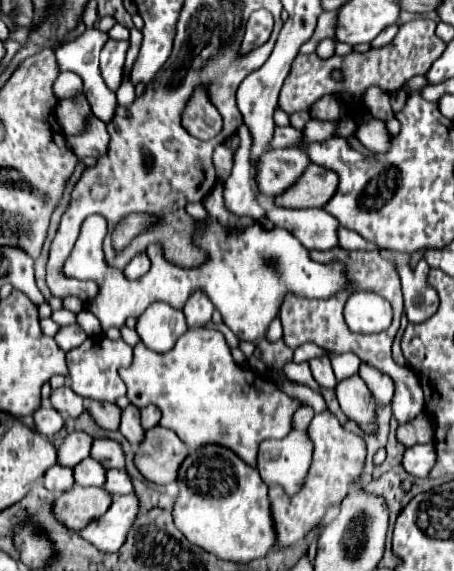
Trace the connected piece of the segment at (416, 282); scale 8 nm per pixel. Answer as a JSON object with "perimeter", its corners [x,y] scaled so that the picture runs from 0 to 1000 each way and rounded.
{"perimeter":[[[837,440],[837,447],[868,464],[885,489],[885,513],[890,513],[890,541],[899,552],[899,562],[921,566],[934,562],[934,555],[947,555],[956,541],[965,541],[965,517],[943,506],[930,489],[938,489],[943,478],[943,461],[934,454],[921,457],[921,464],[907,471],[903,454],[907,447],[899,443],[868,443],[868,440]]]}

